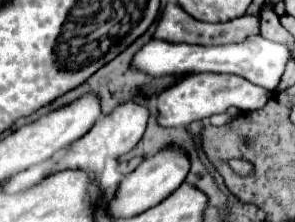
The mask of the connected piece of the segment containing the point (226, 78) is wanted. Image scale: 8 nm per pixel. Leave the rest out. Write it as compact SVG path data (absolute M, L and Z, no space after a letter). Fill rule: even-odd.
M193 73L179 81L177 85L165 89L157 97L157 123L161 127L187 127L193 121L201 121L205 117L217 115L227 111L229 107L237 107L241 111L249 109L261 109L263 103L267 103L269 91L263 87L257 87L249 83L243 77L235 75L217 75L217 73Z

